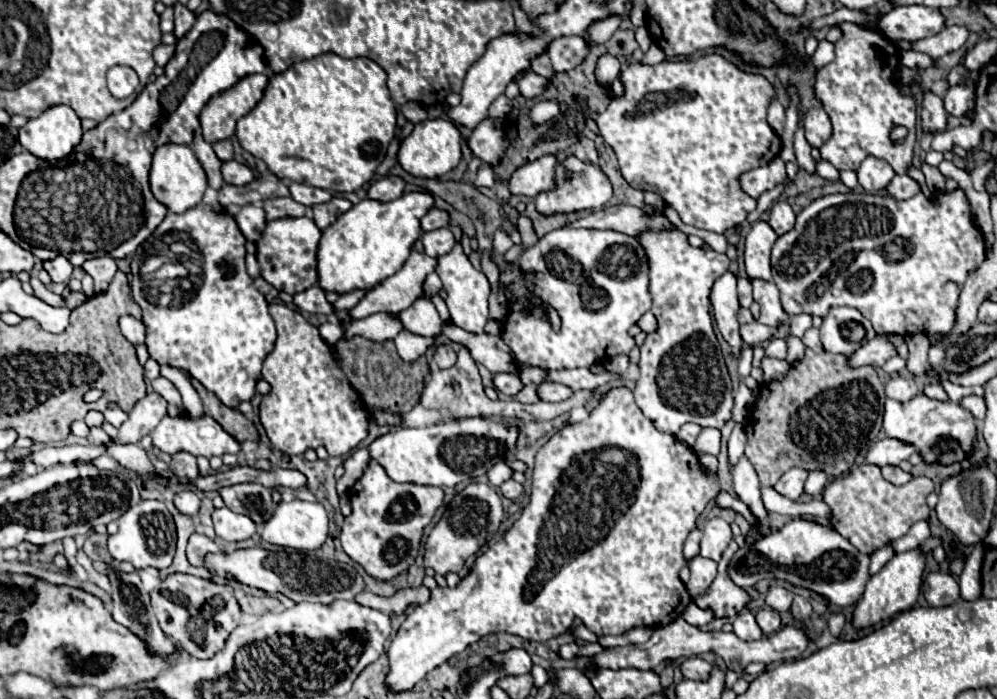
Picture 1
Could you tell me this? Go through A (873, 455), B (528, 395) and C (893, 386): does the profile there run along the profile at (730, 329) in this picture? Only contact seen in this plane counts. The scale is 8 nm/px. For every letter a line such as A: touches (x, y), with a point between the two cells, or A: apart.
A: apart
B: apart
C: apart

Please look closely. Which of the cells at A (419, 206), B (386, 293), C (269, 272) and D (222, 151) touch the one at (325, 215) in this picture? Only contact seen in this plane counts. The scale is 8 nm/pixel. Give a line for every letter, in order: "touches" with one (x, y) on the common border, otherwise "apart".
A: touches (337, 217)
B: apart
C: touches (315, 223)
D: apart

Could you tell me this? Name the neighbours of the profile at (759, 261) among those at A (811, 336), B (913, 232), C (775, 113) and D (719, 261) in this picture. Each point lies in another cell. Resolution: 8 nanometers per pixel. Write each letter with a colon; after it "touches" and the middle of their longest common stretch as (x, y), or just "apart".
A: apart
B: touches (769, 258)
C: apart
D: apart

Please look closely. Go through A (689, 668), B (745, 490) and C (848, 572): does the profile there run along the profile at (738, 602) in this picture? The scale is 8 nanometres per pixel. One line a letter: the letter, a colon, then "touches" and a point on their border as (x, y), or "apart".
A: apart
B: apart
C: touches (732, 580)

